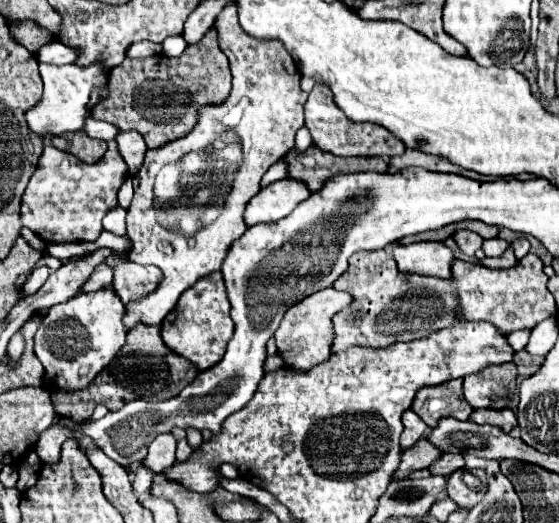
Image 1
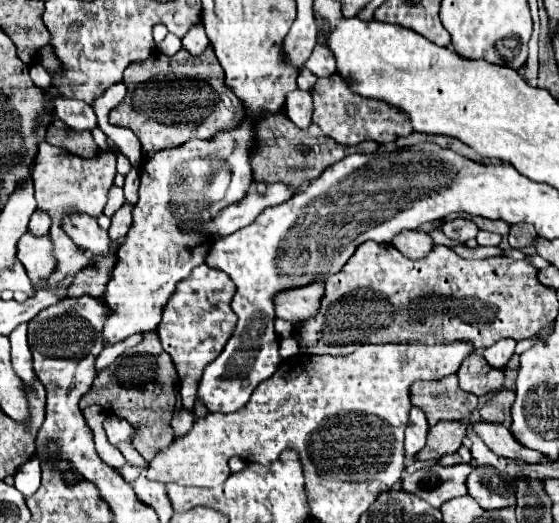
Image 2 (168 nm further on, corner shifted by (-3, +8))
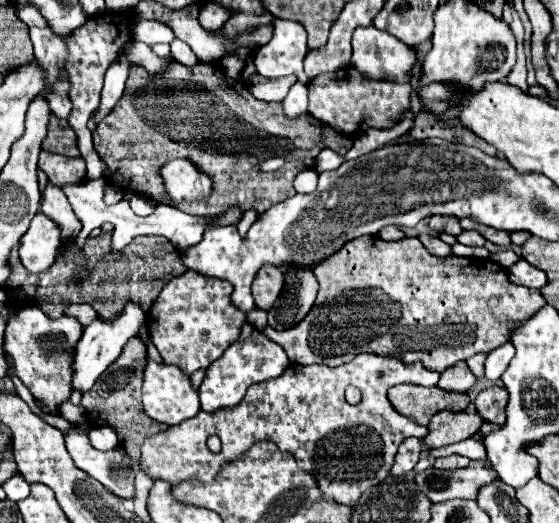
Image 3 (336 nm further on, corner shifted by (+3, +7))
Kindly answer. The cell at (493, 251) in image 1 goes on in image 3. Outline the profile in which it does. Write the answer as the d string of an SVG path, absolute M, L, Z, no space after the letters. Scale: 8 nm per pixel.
M461 232L457 236L457 240L465 246L483 246L485 244L485 238L479 232Z

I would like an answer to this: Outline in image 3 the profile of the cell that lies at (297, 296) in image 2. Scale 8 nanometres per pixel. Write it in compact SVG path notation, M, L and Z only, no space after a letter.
M265 264L259 274L255 276L255 284L253 284L253 296L255 296L255 304L259 310L271 310L271 306L275 304L275 300L279 298L279 294L285 288L285 272L281 272L281 268L275 268L271 264Z

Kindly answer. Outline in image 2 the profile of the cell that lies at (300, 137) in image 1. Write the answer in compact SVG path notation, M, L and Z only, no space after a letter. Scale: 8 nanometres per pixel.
M291 91L285 99L285 115L299 127L307 129L311 125L311 113L313 113L313 103L311 103L311 93L309 91Z

